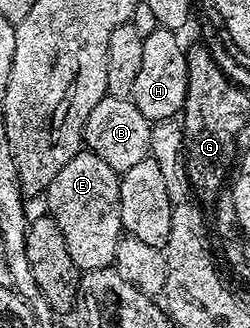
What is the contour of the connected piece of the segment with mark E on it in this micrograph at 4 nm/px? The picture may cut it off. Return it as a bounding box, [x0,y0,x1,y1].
[47,148,123,272]

